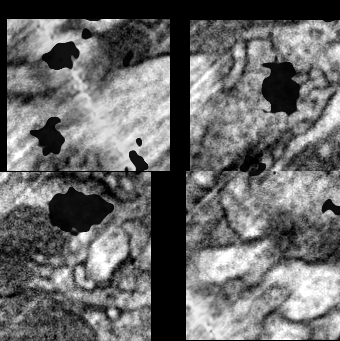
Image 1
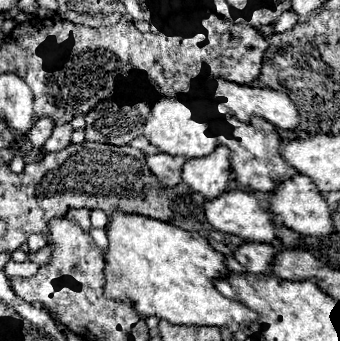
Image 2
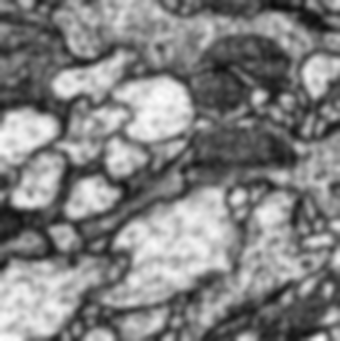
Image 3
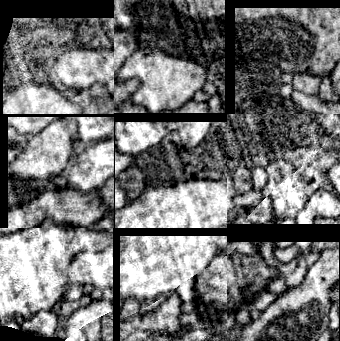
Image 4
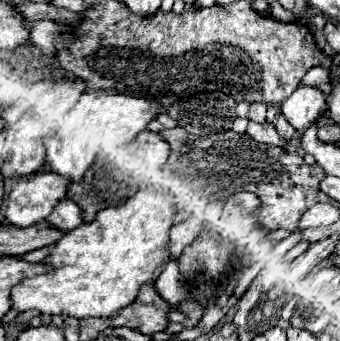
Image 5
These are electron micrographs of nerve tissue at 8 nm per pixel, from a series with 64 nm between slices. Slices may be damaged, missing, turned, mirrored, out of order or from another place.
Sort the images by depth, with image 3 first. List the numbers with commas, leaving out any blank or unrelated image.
3, 2, 1, 4, 5

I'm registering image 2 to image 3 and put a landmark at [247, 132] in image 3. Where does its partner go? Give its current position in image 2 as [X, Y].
[87, 157]

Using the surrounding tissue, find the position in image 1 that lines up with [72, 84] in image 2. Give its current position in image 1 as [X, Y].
[51, 236]

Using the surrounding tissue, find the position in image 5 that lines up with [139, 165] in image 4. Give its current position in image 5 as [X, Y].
[86, 186]

